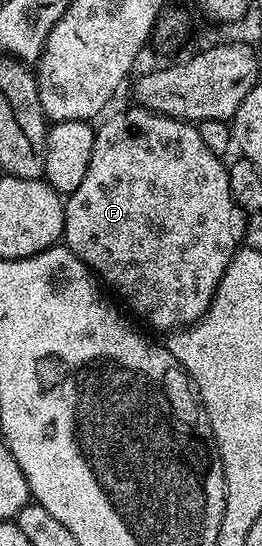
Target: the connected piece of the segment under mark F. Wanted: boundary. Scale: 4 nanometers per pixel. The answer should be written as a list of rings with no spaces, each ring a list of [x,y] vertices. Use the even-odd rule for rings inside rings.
[[[131,108],[125,113],[114,114],[104,126],[96,129],[90,167],[86,167],[86,176],[78,186],[78,191],[67,194],[64,201],[62,241],[74,256],[82,259],[82,263],[88,266],[109,290],[112,288],[146,324],[153,325],[156,329],[164,329],[163,331],[179,331],[196,324],[206,315],[226,267],[230,267],[233,255],[241,248],[244,240],[244,213],[236,205],[234,195],[230,191],[228,165],[216,158],[215,151],[204,142],[204,137],[196,130],[199,128],[195,124],[178,121],[175,117],[162,117],[158,113],[151,113],[148,109]]]

